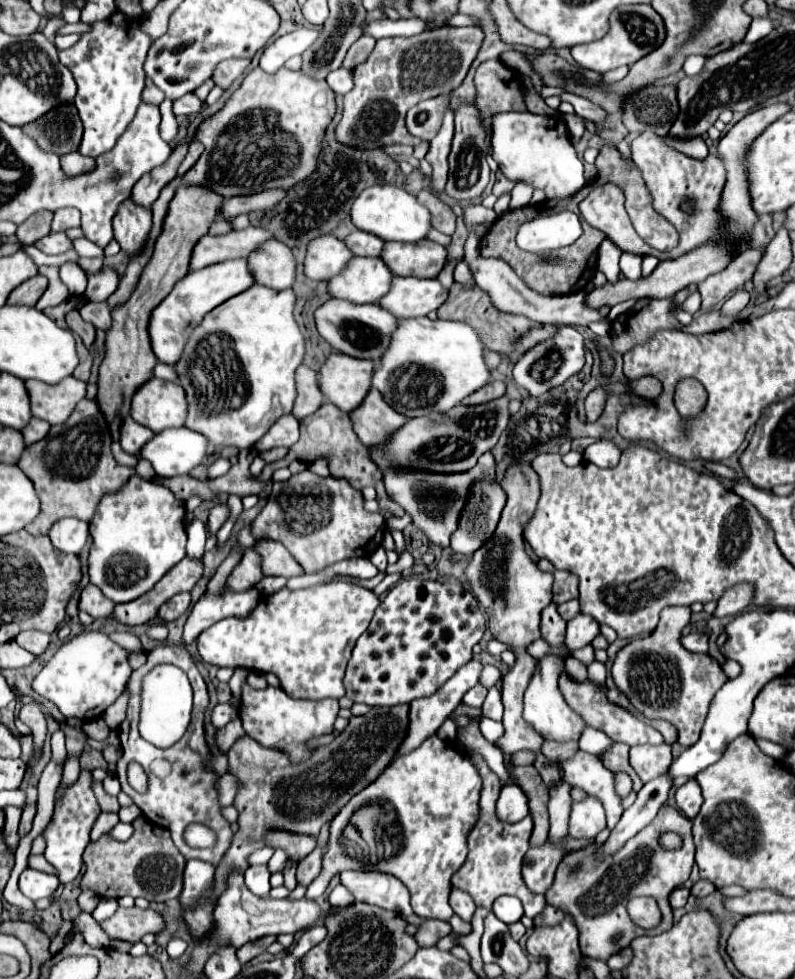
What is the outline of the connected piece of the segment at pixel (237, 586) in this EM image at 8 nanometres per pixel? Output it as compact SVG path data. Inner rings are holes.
M250 547L244 551L244 557L227 578L226 586L233 591L245 591L252 589L262 577L264 575L260 571L260 555L254 547Z

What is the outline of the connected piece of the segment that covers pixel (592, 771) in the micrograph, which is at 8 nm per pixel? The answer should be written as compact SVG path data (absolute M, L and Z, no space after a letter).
M578 751L572 759L560 763L560 777L572 787L580 787L586 793L596 795L606 809L608 829L616 827L616 821L624 813L624 799L618 797L614 789L614 773L608 771L596 755Z

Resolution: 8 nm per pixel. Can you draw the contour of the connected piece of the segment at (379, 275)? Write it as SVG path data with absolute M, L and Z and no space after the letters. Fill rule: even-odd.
M354 257L350 265L328 283L328 291L336 299L350 303L378 303L392 285L394 273L378 257Z

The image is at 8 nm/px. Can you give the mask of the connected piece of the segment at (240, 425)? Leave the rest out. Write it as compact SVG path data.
M262 285L256 289L246 289L212 309L190 335L176 371L190 405L186 427L208 437L208 455L226 445L234 445L238 449L254 447L254 443L268 433L276 419L292 413L298 395L294 377L296 369L304 361L306 349L304 335L294 319L294 305L296 295L292 289L274 291Z

